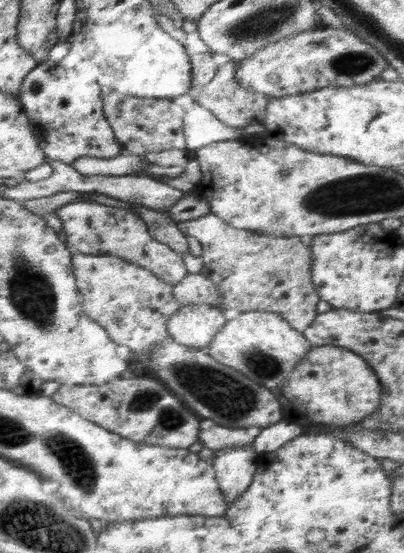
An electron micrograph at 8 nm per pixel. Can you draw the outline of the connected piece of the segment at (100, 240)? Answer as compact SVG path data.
M81 200L63 205L55 210L62 221L63 232L68 236L72 252L91 255L114 255L150 270L160 281L171 286L182 281L189 273L183 258L167 244L162 244L149 234L145 221L136 213L106 200Z

